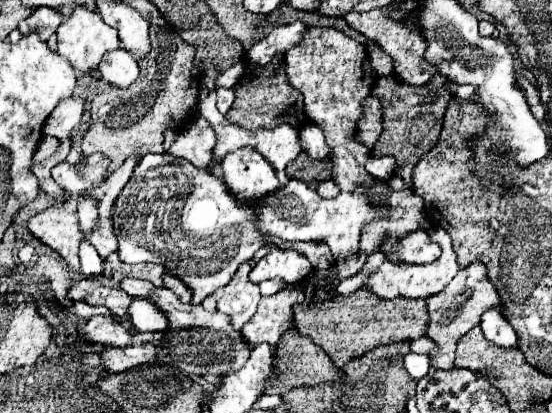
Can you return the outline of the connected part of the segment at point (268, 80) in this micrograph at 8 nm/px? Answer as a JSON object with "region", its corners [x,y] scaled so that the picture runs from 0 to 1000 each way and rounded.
{"region":[[[507,133],[486,157],[467,157],[442,138],[442,182],[420,215],[428,225],[428,240],[420,264],[409,274],[409,288],[442,312],[489,312],[504,308],[507,298],[529,298],[536,308],[547,308],[551,298],[558,298],[558,283],[551,278],[547,230],[522,196],[514,138]]]}

